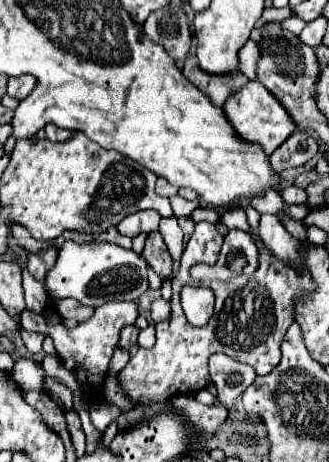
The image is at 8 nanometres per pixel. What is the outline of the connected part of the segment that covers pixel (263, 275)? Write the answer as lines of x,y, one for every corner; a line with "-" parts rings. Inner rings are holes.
197,223
195,231
181,253
181,265
173,283
173,297
171,297
171,321
157,323
157,341
151,349
137,349
125,369
117,375
121,391
137,403
155,405
165,403
175,395
195,393
205,389
211,383
209,377
209,357
213,353
225,353
239,363
247,363
255,369
257,375
267,375
281,359
279,345
295,319
293,313
293,299
299,293
305,293
305,285
311,281
299,279
291,267
287,267
281,259
277,259
271,251
259,249
261,265
255,275
251,277
233,277
229,281
205,281
207,287
215,293
215,313
205,327
193,327
183,313
181,307
181,289
185,285
193,285
189,277
189,267
195,263
215,263
219,249
223,245
223,233
217,225
211,223

